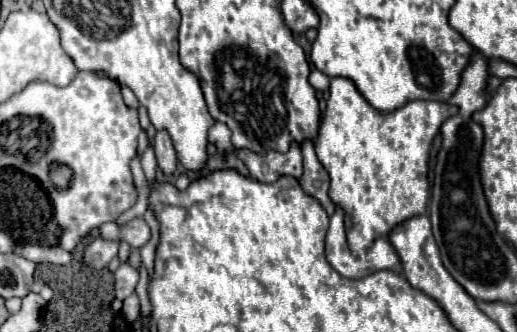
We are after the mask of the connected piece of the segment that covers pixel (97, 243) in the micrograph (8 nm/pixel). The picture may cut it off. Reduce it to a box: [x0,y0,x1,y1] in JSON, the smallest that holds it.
[81,238,119,270]

